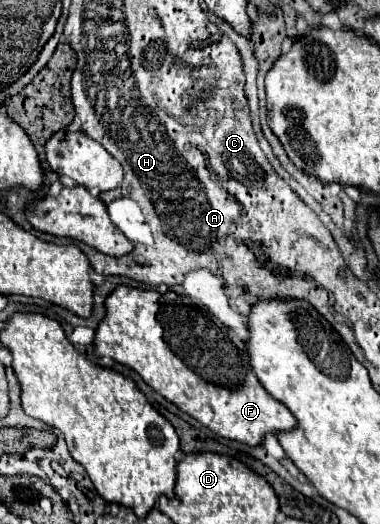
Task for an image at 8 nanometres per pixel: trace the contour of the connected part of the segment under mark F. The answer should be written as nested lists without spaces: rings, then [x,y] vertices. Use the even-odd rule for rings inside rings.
[[[117,286],[115,292],[107,298],[107,316],[95,330],[95,354],[109,356],[115,362],[133,368],[143,378],[143,382],[159,392],[165,400],[173,402],[181,412],[193,416],[211,432],[223,438],[247,446],[261,446],[267,434],[285,432],[297,426],[295,416],[255,378],[255,372],[247,362],[245,342],[241,338],[237,340],[237,334],[223,326],[219,318],[195,306],[189,296],[181,296],[177,292],[167,292],[161,296],[155,290]]]

